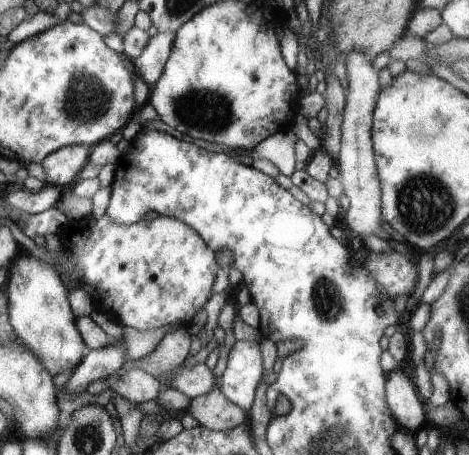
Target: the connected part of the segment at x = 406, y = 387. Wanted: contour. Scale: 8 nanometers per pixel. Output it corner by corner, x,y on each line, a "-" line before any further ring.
401,368
388,374
388,385
385,399
388,401
392,415
395,417
401,430
417,433
417,429
425,423
423,401
417,395
413,381
401,373

